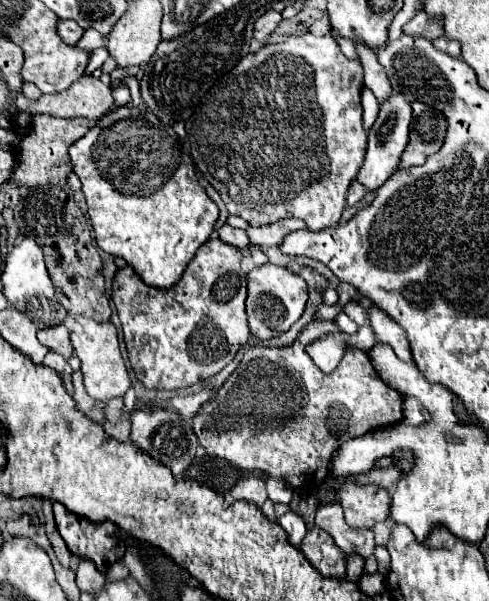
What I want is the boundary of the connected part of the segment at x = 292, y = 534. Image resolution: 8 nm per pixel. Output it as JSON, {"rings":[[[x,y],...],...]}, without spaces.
{"rings":[[[287,511],[285,515],[281,515],[281,517],[277,519],[277,523],[279,523],[279,525],[285,529],[285,531],[287,531],[291,545],[299,547],[299,545],[301,545],[301,539],[303,539],[303,535],[307,533],[307,527],[305,527],[303,519],[301,519],[297,513],[293,513],[293,511]]]}

